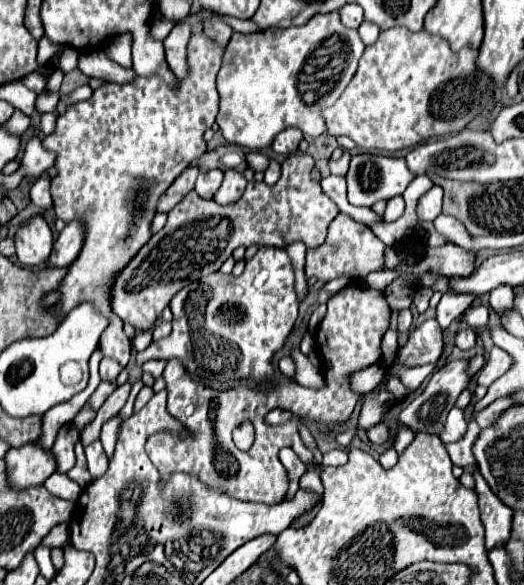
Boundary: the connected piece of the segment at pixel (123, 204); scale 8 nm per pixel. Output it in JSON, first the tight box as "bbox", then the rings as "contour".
{"bbox":[43,33,223,367],"contour":[[[195,33],[187,45],[187,67],[189,75],[179,79],[177,87],[171,87],[159,75],[141,77],[137,75],[131,83],[103,83],[87,101],[81,101],[65,115],[57,119],[55,133],[43,137],[43,145],[57,153],[55,167],[59,175],[51,179],[51,197],[55,215],[63,221],[73,217],[83,217],[85,221],[85,245],[79,257],[69,267],[69,273],[59,287],[61,293],[61,313],[69,313],[83,299],[91,299],[99,311],[111,315],[111,323],[101,335],[99,347],[105,357],[117,359],[121,367],[127,367],[131,359],[129,337],[123,333],[121,319],[109,307],[109,287],[111,279],[137,255],[137,251],[151,239],[151,221],[155,217],[157,199],[169,189],[169,185],[187,169],[191,159],[199,159],[207,145],[203,133],[215,123],[219,109],[219,93],[215,91],[215,77],[221,67],[223,47],[203,33]]]}

